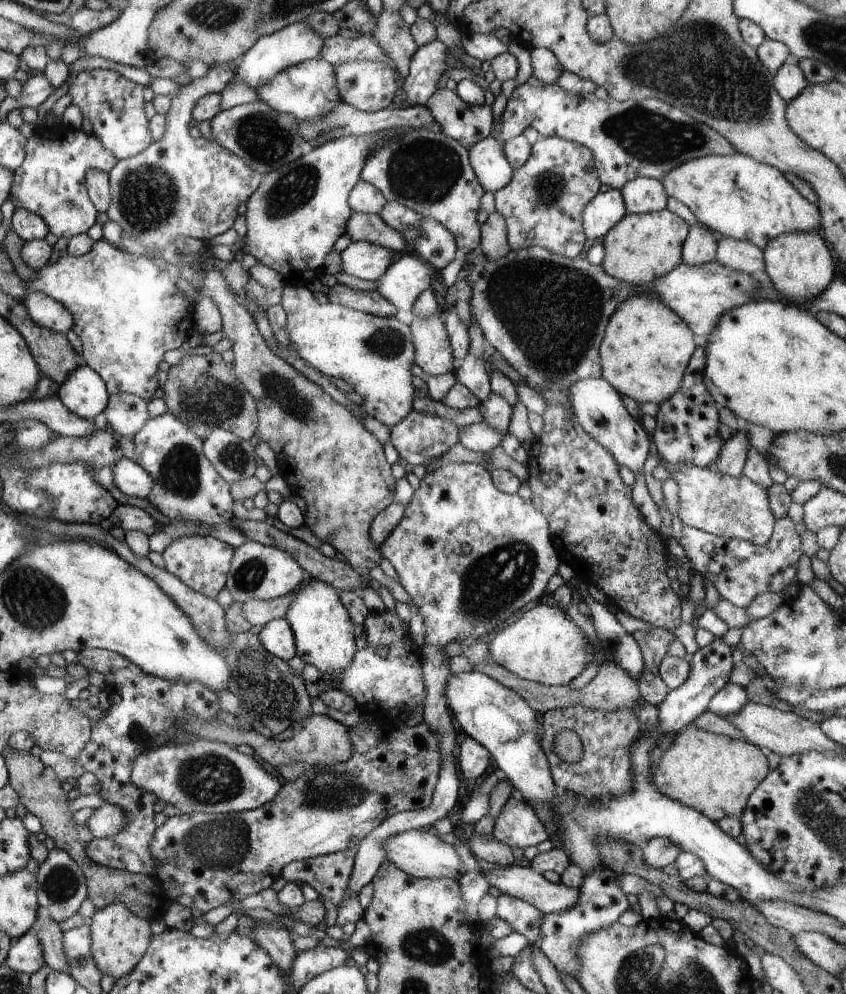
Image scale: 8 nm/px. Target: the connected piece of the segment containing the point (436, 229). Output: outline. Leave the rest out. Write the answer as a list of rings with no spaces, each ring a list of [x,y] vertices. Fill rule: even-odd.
[[[421,219],[425,235],[419,239],[416,250],[439,273],[456,258],[457,246],[452,233],[436,219]]]

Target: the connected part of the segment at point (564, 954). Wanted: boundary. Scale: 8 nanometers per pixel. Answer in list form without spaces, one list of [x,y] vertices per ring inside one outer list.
[[[608,867],[588,873],[580,886],[580,898],[575,907],[564,914],[547,914],[541,921],[541,937],[537,942],[540,949],[555,968],[575,978],[579,969],[577,948],[580,941],[591,932],[613,925],[629,908],[626,893],[618,874]]]

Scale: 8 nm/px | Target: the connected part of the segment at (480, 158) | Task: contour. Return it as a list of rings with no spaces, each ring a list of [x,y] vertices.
[[[486,137],[467,150],[470,152],[471,165],[485,191],[498,192],[515,176],[515,168],[508,162],[500,139]]]

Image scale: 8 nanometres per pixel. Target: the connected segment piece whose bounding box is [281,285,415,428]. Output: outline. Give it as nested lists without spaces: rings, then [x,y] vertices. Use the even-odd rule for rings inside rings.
[[[300,285],[284,286],[281,289],[281,305],[286,312],[286,327],[291,343],[297,348],[299,357],[312,364],[323,375],[344,380],[349,384],[360,394],[362,406],[372,418],[390,428],[414,412],[413,375],[410,370],[415,363],[415,343],[408,324],[400,322],[396,315],[377,317],[330,301],[326,304],[314,302],[313,292]]]

